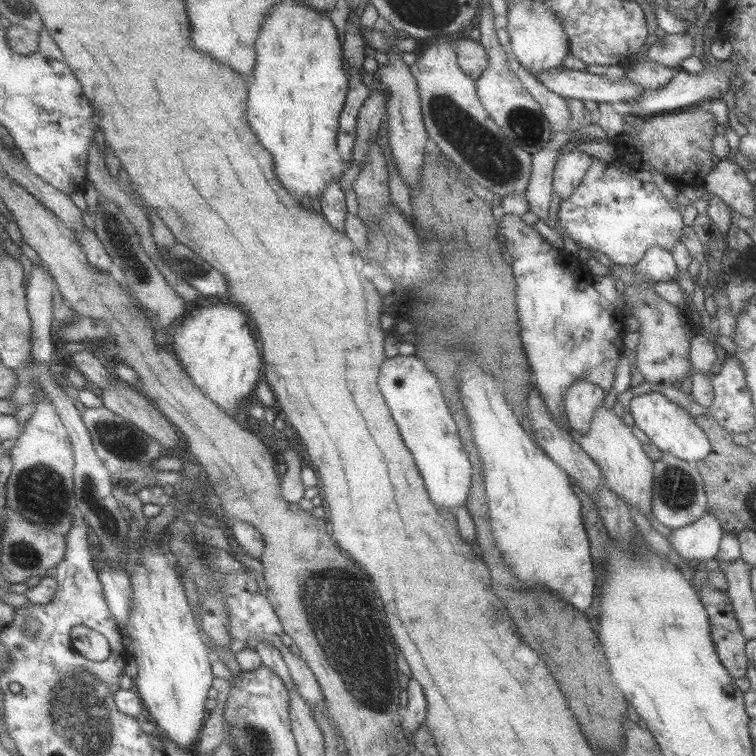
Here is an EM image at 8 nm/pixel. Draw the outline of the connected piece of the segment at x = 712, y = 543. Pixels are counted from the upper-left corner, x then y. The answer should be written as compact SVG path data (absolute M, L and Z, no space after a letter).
M704 513L701 518L671 530L667 540L670 548L685 560L705 563L715 559L723 535L715 517Z

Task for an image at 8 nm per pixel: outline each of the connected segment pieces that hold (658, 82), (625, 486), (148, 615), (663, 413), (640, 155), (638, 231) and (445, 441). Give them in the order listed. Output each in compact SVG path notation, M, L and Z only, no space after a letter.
M641 61L625 72L624 76L639 88L655 90L667 84L678 70L678 67L667 68L656 62Z
M601 406L593 411L587 433L583 436L574 434L572 440L580 445L581 450L591 460L594 460L602 472L604 485L617 495L617 499L621 499L628 508L631 507L631 510L635 509L644 517L651 518L652 464L654 462L643 452L642 444L633 436L630 429L611 409L607 410Z
M163 553L140 554L139 565L130 577L134 601L127 626L133 644L132 658L139 666L136 688L152 722L159 725L178 748L186 750L197 744L209 714L205 702L213 688L215 676L211 663L214 657L189 606L185 586L173 561L167 560Z
M657 392L634 396L628 407L634 420L634 427L643 431L649 441L664 454L669 453L679 460L696 464L708 455L710 451L708 439L697 427L694 417L665 399L665 396Z
M695 105L685 110L654 114L640 119L629 133L621 131L611 139L625 165L632 171L644 170L668 175L675 186L700 185L702 178L718 164L712 149L715 134L715 117L706 106Z
M593 158L576 189L558 207L557 225L573 242L598 250L617 266L633 266L652 246L672 252L683 230L680 207L664 198L657 186L619 172L602 159Z
M397 354L383 362L380 388L403 438L407 440L407 446L411 452L415 452L415 464L419 464L419 472L423 472L423 482L427 484L427 492L431 492L435 506L441 510L453 510L461 506L471 488L471 464L459 442L457 428L451 420L445 398L439 390L441 385L438 378L417 356Z

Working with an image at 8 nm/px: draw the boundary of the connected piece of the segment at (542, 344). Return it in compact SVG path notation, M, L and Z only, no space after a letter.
M504 214L497 225L502 234L505 250L512 257L509 261L516 282L516 309L520 326L520 341L530 370L531 382L535 383L543 405L550 418L561 424L564 414L563 394L577 380L595 384L607 394L615 379L617 359L623 351L624 317L613 305L593 289L595 278L585 263L565 251L557 250L532 225L523 223L520 216Z

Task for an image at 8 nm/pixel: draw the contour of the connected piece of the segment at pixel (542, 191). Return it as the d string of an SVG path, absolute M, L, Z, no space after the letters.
M571 127L564 132L553 132L550 141L532 154L531 175L522 195L525 197L528 212L535 214L540 221L546 221L549 208L553 166L557 162L555 153L569 141L572 132Z

